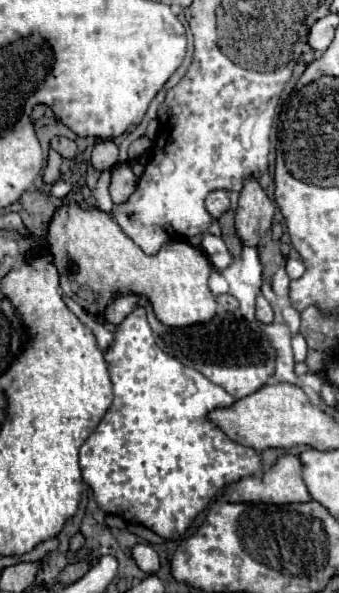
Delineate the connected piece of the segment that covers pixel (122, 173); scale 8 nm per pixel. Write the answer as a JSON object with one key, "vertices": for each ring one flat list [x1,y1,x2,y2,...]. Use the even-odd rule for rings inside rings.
{"vertices":[[117,164,111,168,111,186,109,186,109,194,113,198,115,204,123,204,129,200,129,196,133,194,137,186,137,178,133,174,131,164]]}

